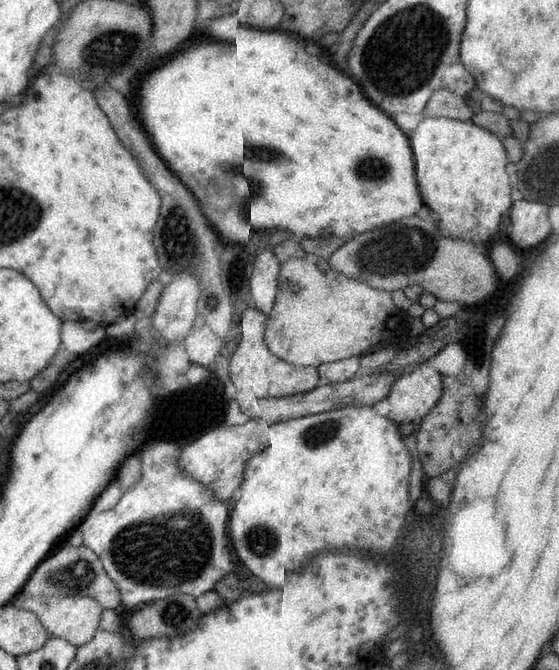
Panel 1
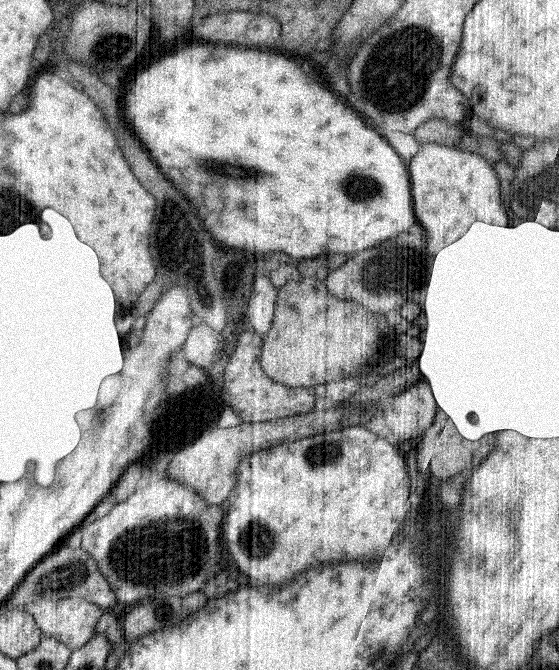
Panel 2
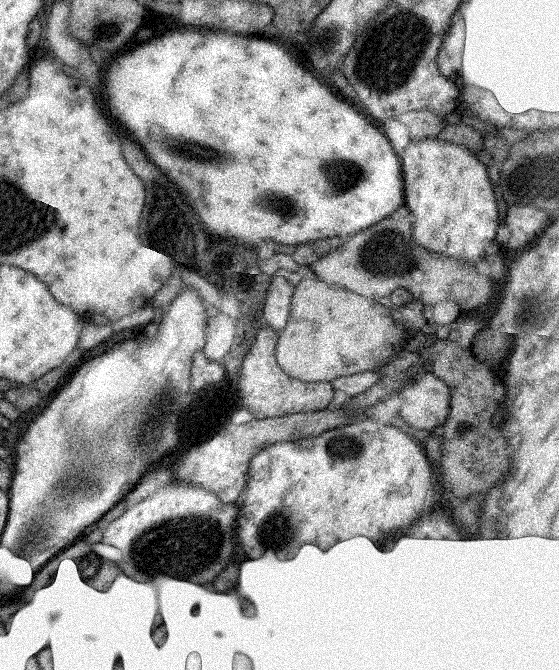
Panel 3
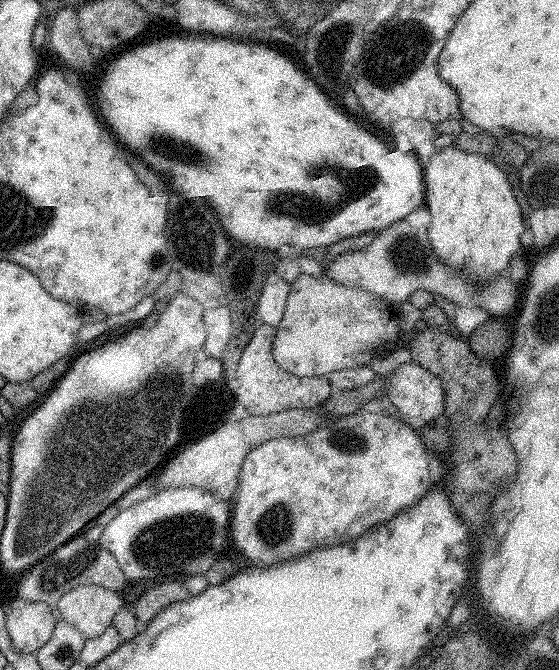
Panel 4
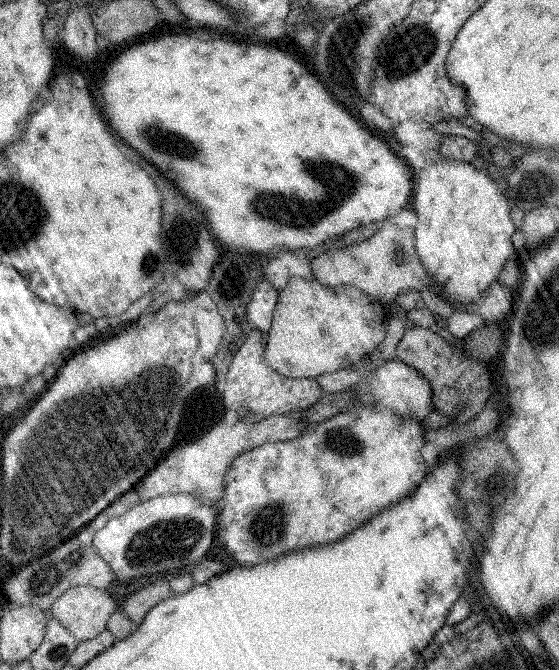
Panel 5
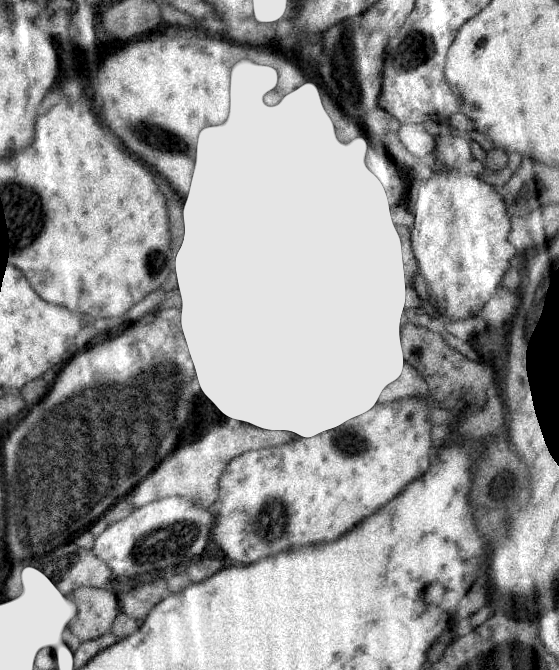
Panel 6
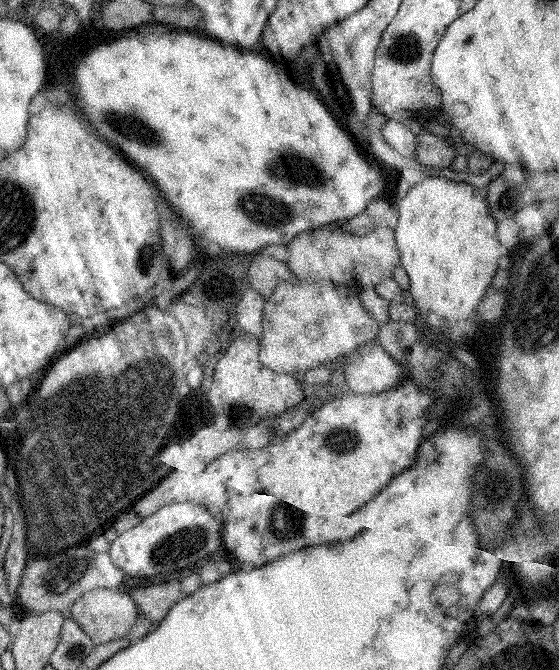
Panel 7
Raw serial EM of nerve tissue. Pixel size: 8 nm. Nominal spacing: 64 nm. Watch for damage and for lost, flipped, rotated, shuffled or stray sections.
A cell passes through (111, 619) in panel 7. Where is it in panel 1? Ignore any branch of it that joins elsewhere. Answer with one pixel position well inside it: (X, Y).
(76, 619)

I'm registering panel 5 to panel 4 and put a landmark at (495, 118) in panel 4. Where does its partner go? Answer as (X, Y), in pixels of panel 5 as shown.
(505, 116)

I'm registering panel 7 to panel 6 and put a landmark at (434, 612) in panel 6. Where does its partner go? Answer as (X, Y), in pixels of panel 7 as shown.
(447, 614)

